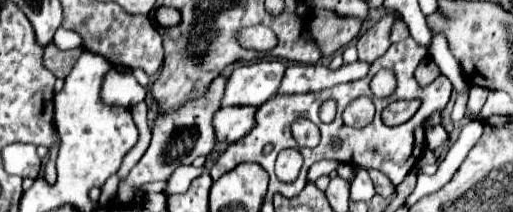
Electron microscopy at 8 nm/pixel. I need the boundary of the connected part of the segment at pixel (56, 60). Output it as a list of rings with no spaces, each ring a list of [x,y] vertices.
[[[55,44],[47,46],[45,54],[43,54],[43,64],[57,76],[57,78],[67,78],[69,72],[73,70],[73,66],[77,64],[79,56],[81,56],[81,48],[73,48],[67,52],[61,52],[55,48]]]

